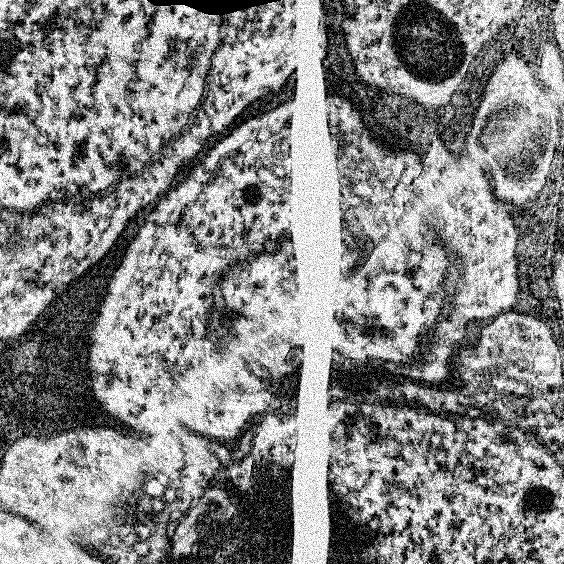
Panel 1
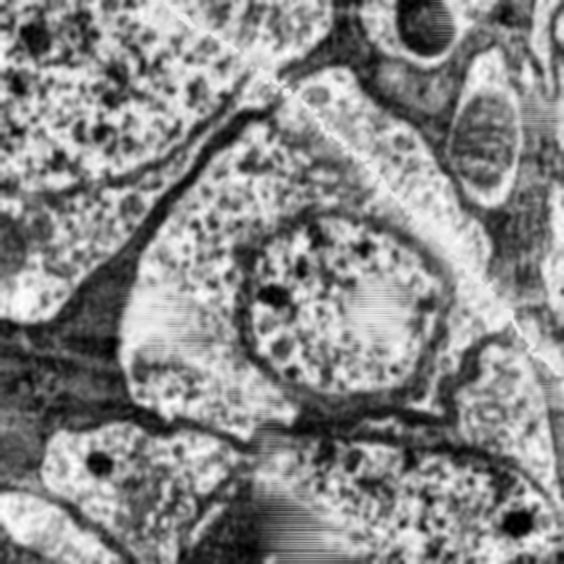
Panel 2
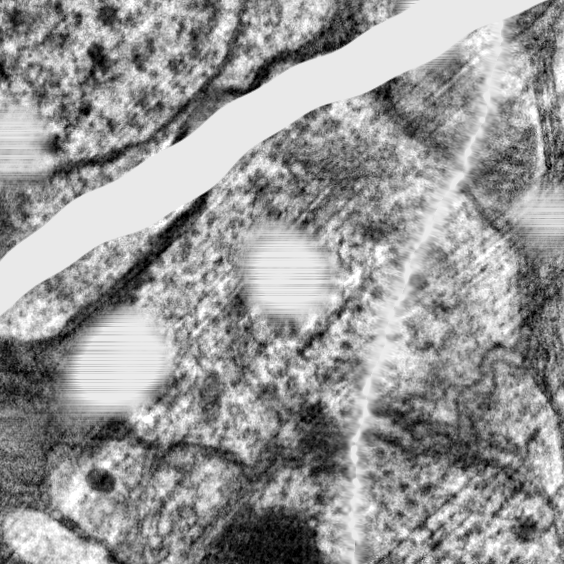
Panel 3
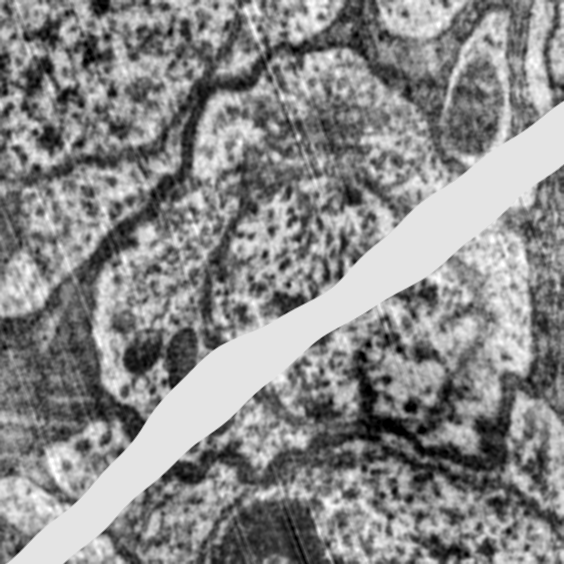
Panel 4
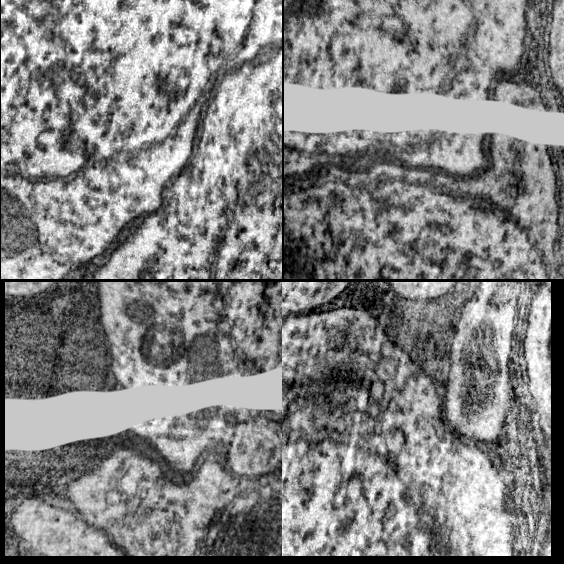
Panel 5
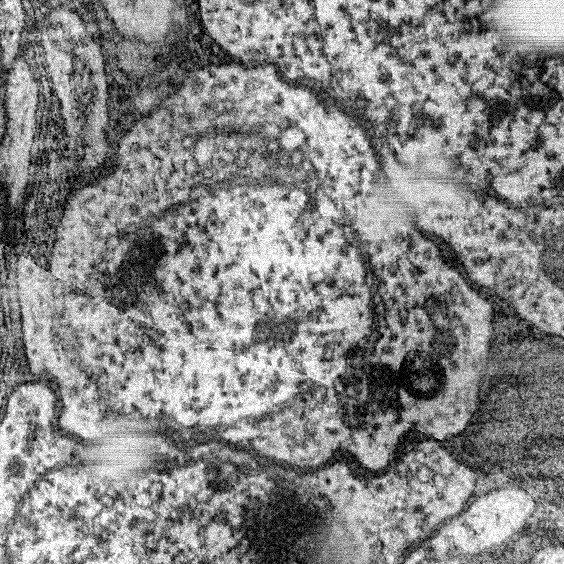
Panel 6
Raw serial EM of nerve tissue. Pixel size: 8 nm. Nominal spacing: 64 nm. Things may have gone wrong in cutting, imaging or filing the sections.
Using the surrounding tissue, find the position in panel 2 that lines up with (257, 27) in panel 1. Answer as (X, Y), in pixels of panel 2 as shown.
(280, 1)

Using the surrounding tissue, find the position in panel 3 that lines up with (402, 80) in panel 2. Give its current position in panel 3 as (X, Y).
(418, 113)

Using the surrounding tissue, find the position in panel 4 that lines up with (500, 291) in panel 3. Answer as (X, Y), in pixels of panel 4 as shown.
(505, 299)

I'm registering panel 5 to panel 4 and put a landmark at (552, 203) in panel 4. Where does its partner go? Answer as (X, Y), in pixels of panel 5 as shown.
(521, 446)

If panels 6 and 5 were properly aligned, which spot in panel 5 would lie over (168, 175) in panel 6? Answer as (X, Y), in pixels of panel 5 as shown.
(397, 419)

